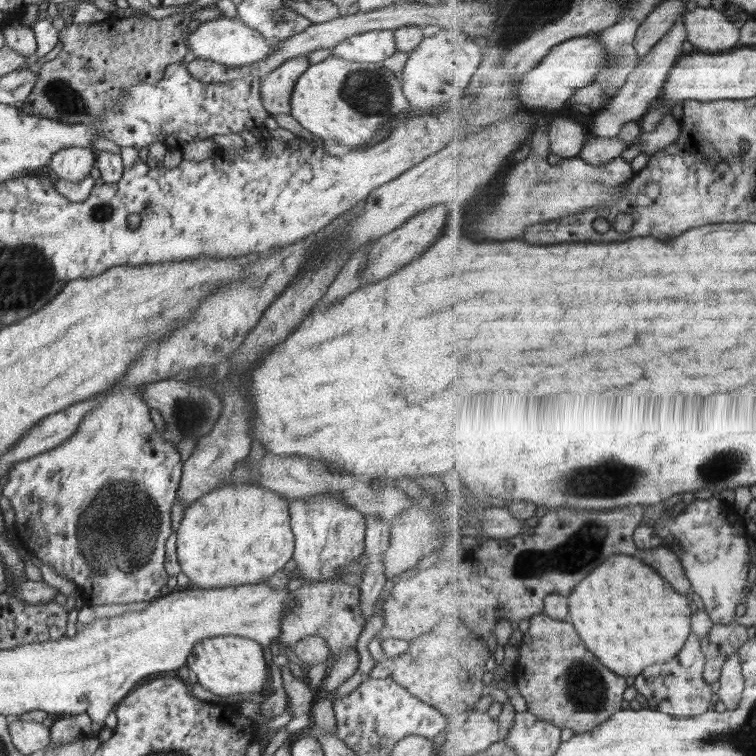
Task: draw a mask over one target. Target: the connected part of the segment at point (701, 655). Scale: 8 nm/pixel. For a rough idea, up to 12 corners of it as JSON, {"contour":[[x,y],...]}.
{"contour":[[694,633],[676,659],[635,686],[649,708],[678,717],[716,710],[708,656]]}

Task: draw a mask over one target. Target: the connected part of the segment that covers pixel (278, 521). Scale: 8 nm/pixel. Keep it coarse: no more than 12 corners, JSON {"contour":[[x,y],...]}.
{"contour":[[224,484],[185,508],[190,586],[260,584],[293,558],[290,500]]}

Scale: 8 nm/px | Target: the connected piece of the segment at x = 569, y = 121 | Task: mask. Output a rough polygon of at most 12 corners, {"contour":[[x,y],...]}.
{"contour":[[570,116],[549,131],[550,154],[580,157],[594,136]]}

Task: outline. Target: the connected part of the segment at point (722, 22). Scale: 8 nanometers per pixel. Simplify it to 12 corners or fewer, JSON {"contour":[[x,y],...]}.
{"contour":[[716,8],[685,16],[689,41],[722,52],[742,46],[743,29]]}

